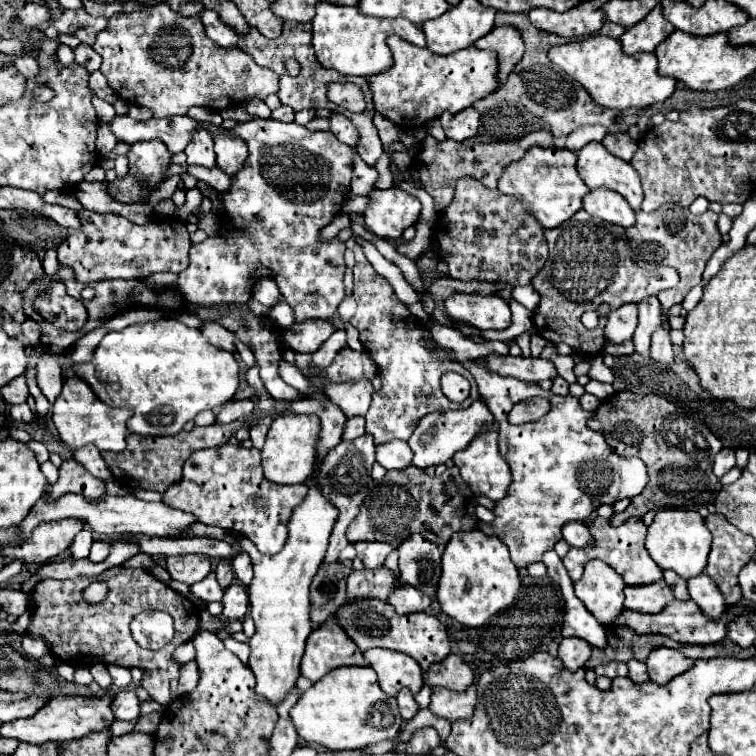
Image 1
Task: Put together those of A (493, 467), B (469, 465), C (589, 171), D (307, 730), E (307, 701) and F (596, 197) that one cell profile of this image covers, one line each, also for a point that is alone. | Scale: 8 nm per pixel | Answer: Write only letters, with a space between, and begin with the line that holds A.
A B
C
D E
F

